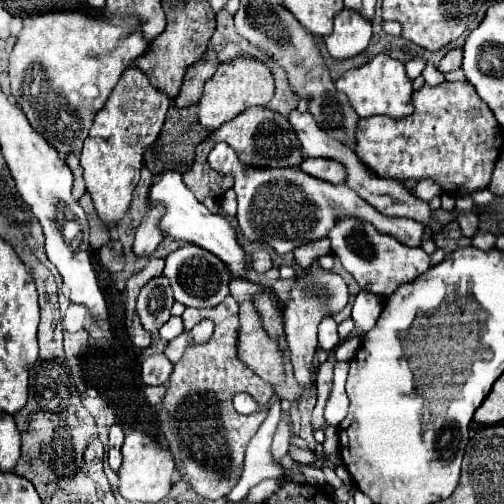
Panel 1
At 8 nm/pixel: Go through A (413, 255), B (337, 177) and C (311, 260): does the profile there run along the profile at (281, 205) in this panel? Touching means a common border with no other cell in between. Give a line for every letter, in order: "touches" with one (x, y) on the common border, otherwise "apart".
A: touches (375, 229)
B: touches (319, 177)
C: touches (309, 242)

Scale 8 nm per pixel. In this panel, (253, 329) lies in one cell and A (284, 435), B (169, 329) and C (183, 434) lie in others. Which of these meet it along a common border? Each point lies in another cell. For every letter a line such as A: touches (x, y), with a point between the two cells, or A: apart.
A: apart
B: apart
C: touches (237, 345)

